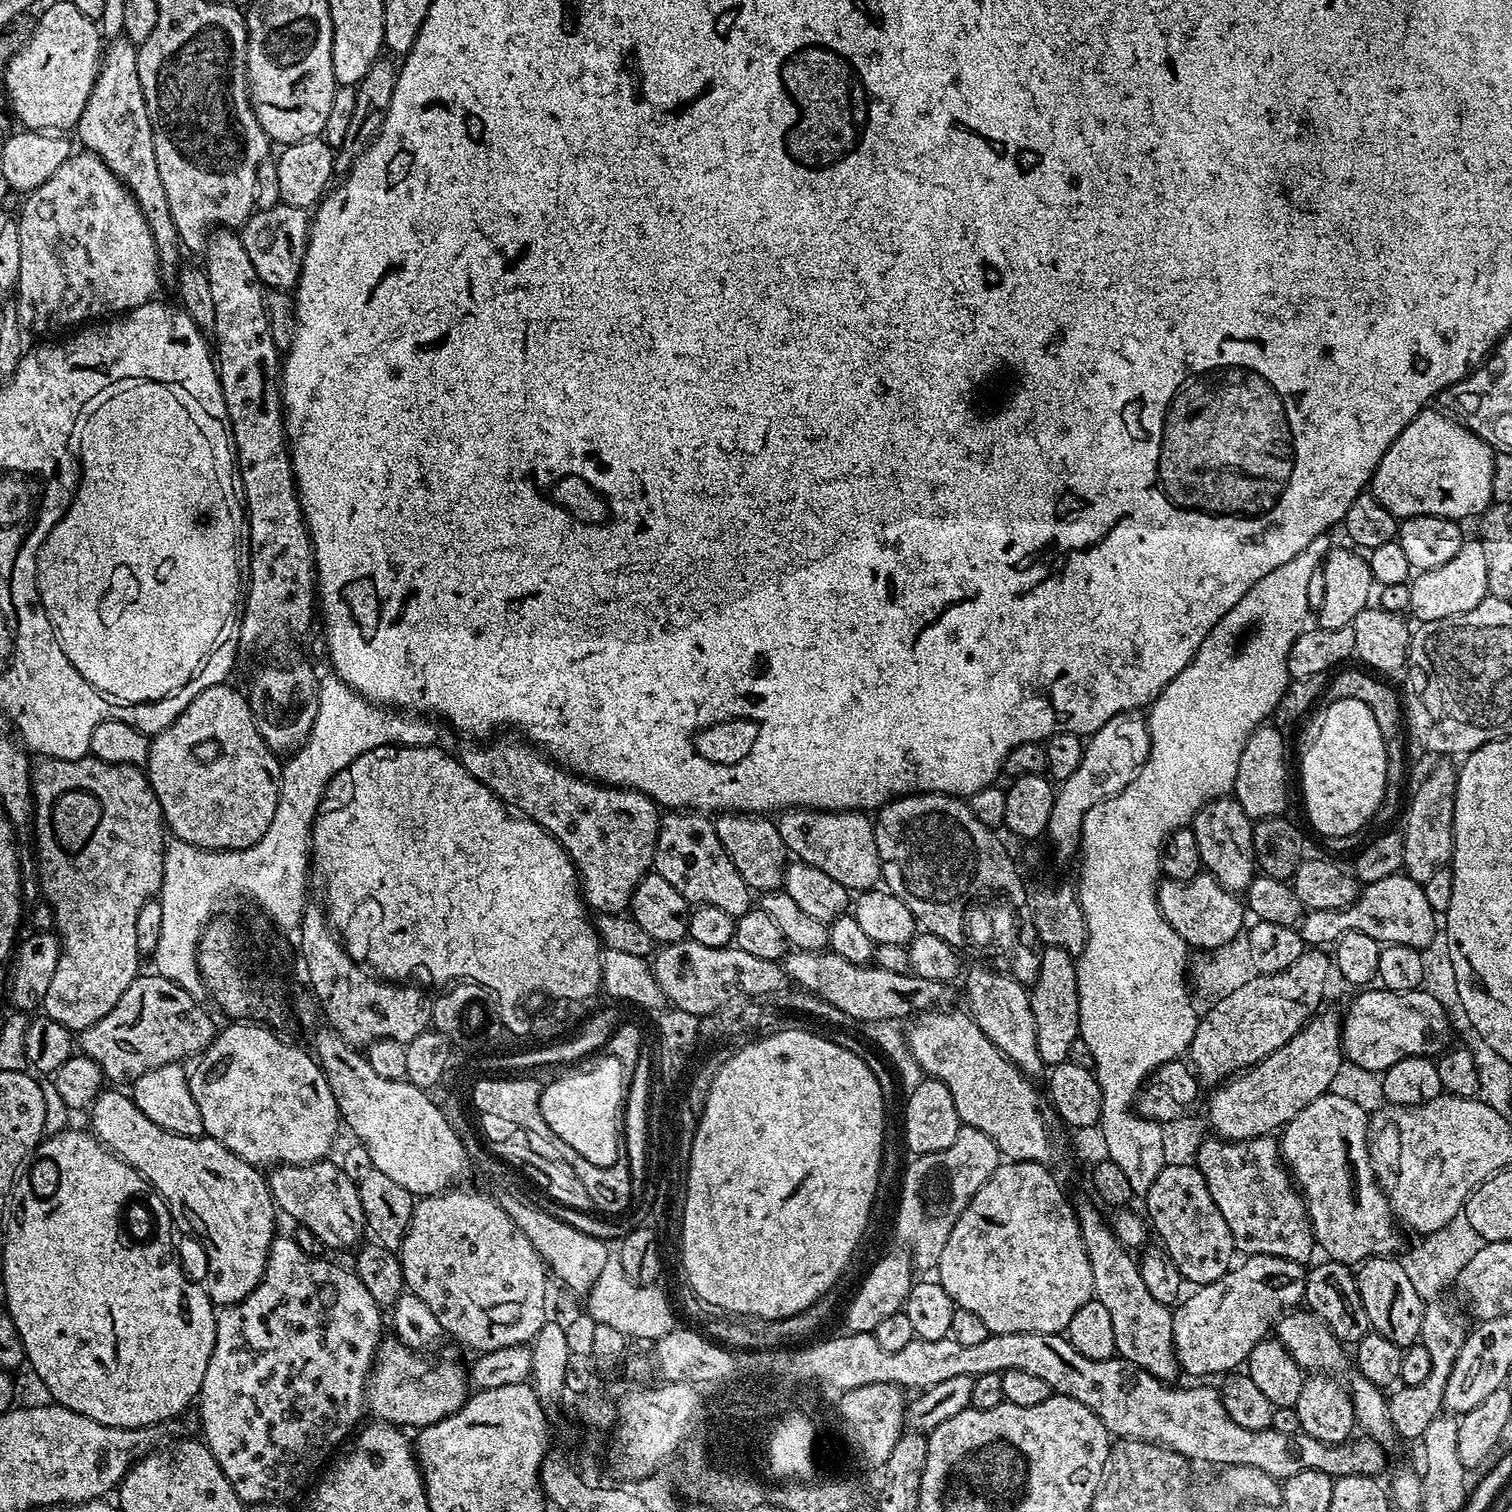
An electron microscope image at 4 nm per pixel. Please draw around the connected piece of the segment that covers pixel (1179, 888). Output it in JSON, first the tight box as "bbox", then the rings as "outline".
{"bbox":[1156,874,1246,950],"outline":[[[1207,874],[1189,880],[1161,879],[1156,890],[1156,901],[1166,922],[1170,922],[1170,926],[1178,930],[1185,944],[1193,949],[1213,950],[1226,947],[1246,928],[1246,908],[1241,897],[1237,893],[1227,892],[1213,876]]]}

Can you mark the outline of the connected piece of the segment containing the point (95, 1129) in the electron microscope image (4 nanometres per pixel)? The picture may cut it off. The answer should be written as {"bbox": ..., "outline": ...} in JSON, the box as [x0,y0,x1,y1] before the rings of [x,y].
{"bbox":[90,1090,278,1306],"outline":[[[108,1090],[101,1091],[90,1109],[90,1115],[92,1115],[92,1125],[90,1125],[90,1128],[96,1139],[99,1140],[109,1152],[113,1152],[113,1154],[119,1156],[121,1160],[128,1163],[128,1165],[148,1183],[149,1188],[153,1188],[154,1191],[157,1192],[164,1200],[169,1214],[172,1215],[173,1225],[175,1225],[179,1231],[181,1228],[184,1232],[193,1232],[193,1234],[200,1239],[200,1244],[204,1247],[205,1254],[208,1255],[208,1284],[206,1283],[206,1291],[213,1305],[227,1306],[229,1304],[238,1304],[240,1301],[245,1300],[245,1298],[255,1290],[258,1286],[258,1282],[262,1278],[264,1267],[268,1261],[268,1251],[278,1232],[278,1229],[276,1229],[278,1209],[276,1205],[272,1203],[272,1191],[268,1188],[265,1173],[261,1171],[257,1165],[246,1162],[241,1156],[236,1156],[229,1148],[222,1146],[216,1140],[211,1140],[209,1136],[179,1136],[178,1134],[170,1134],[166,1130],[162,1130],[162,1126],[154,1126],[154,1122],[150,1122],[150,1118],[146,1118],[146,1114],[142,1114],[142,1110],[138,1110],[138,1106],[127,1091],[114,1091],[118,1092],[108,1092]]]}

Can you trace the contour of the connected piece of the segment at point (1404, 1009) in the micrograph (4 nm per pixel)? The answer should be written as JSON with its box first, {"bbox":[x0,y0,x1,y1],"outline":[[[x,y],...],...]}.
{"bbox":[1342,986,1452,1074],"outline":[[[1383,986],[1357,991],[1360,993],[1342,1016],[1342,1052],[1347,1063],[1357,1064],[1364,1072],[1382,1074],[1402,1058],[1439,1057],[1449,1047],[1452,1028],[1443,1002],[1424,991],[1390,992]]]}

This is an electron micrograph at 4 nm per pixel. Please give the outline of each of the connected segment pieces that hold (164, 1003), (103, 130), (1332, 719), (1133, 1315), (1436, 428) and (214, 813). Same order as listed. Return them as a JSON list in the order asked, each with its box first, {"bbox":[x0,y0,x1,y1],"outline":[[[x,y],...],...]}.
[{"bbox":[78,972,216,1086],"outline":[[[144,972],[132,980],[125,993],[115,1003],[113,1010],[106,1014],[106,1018],[99,1019],[79,1033],[78,1046],[83,1055],[88,1056],[99,1066],[107,1081],[112,1080],[118,1083],[115,1084],[118,1086],[131,1084],[150,1070],[181,1063],[188,1056],[197,1057],[212,1044],[216,1025],[214,1026],[211,1016],[204,1007],[206,1006],[201,1001],[196,1000],[180,986],[175,986],[169,979],[162,978],[155,972],[149,972],[149,974]]]},{"bbox":[74,35,182,278],"outline":[[[125,35],[107,41],[92,93],[74,132],[75,135],[80,135],[80,140],[84,143],[81,145],[95,154],[130,190],[154,234],[163,275],[172,278],[177,275],[178,265],[182,260],[182,245],[174,226],[174,218],[170,218],[170,202],[166,198],[166,190],[162,190],[162,178],[158,178],[150,114],[146,110],[142,82],[138,82],[137,51],[137,45]]]},{"bbox":[1300,698,1388,836],"outline":[[[1342,698],[1331,701],[1327,705],[1324,717],[1320,720],[1320,729],[1316,732],[1316,737],[1312,740],[1312,745],[1304,752],[1304,757],[1300,760],[1300,784],[1304,787],[1304,808],[1308,811],[1308,820],[1312,823],[1312,828],[1316,832],[1321,832],[1324,836],[1352,836],[1359,828],[1364,828],[1368,824],[1368,819],[1374,817],[1380,811],[1380,805],[1385,803],[1384,791],[1386,790],[1386,778],[1388,777],[1388,746],[1382,738],[1382,730],[1378,730],[1378,722],[1374,722],[1374,714],[1370,714],[1370,706],[1366,702],[1358,702],[1358,698]]]},{"bbox":[1074,1203,1178,1381],"outline":[[[1077,1203],[1074,1213],[1090,1262],[1094,1298],[1106,1306],[1110,1314],[1119,1359],[1129,1360],[1159,1380],[1175,1381],[1178,1363],[1172,1342],[1173,1309],[1158,1302],[1158,1298],[1152,1297],[1150,1290],[1146,1290],[1137,1257],[1130,1254],[1129,1249],[1113,1234],[1109,1221],[1104,1221],[1103,1214],[1099,1212],[1101,1209],[1095,1203],[1092,1204]]]},{"bbox":[1371,412,1496,522],"outline":[[[1419,412],[1388,447],[1379,466],[1376,467],[1376,473],[1372,476],[1371,495],[1375,496],[1378,502],[1382,502],[1382,506],[1386,506],[1386,510],[1397,518],[1441,516],[1447,520],[1464,522],[1467,516],[1479,517],[1487,512],[1493,503],[1492,475],[1496,461],[1494,449],[1482,438],[1475,436],[1469,428],[1465,428],[1459,419],[1440,412]]]},{"bbox":[146,682,281,850],"outline":[[[225,682],[202,690],[173,724],[151,737],[146,765],[146,784],[158,798],[167,831],[177,840],[198,838],[203,847],[217,850],[248,848],[258,842],[274,818],[280,797],[281,761],[258,734],[247,695],[230,685]]]}]

